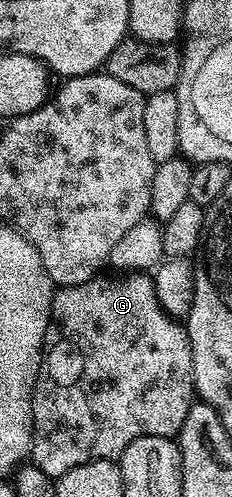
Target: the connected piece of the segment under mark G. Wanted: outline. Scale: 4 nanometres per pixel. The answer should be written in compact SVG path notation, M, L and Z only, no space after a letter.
M136 273L125 276L125 281L100 281L93 279L81 285L66 285L57 288L52 294L52 319L48 327L47 345L44 350L44 362L40 365L40 374L36 380L36 390L32 396L32 451L31 464L53 479L66 475L74 467L91 461L116 461L134 439L139 437L175 438L180 432L186 415L194 404L194 386L192 383L192 348L187 328L177 318L171 317L159 305L155 294L155 283L148 275Z

